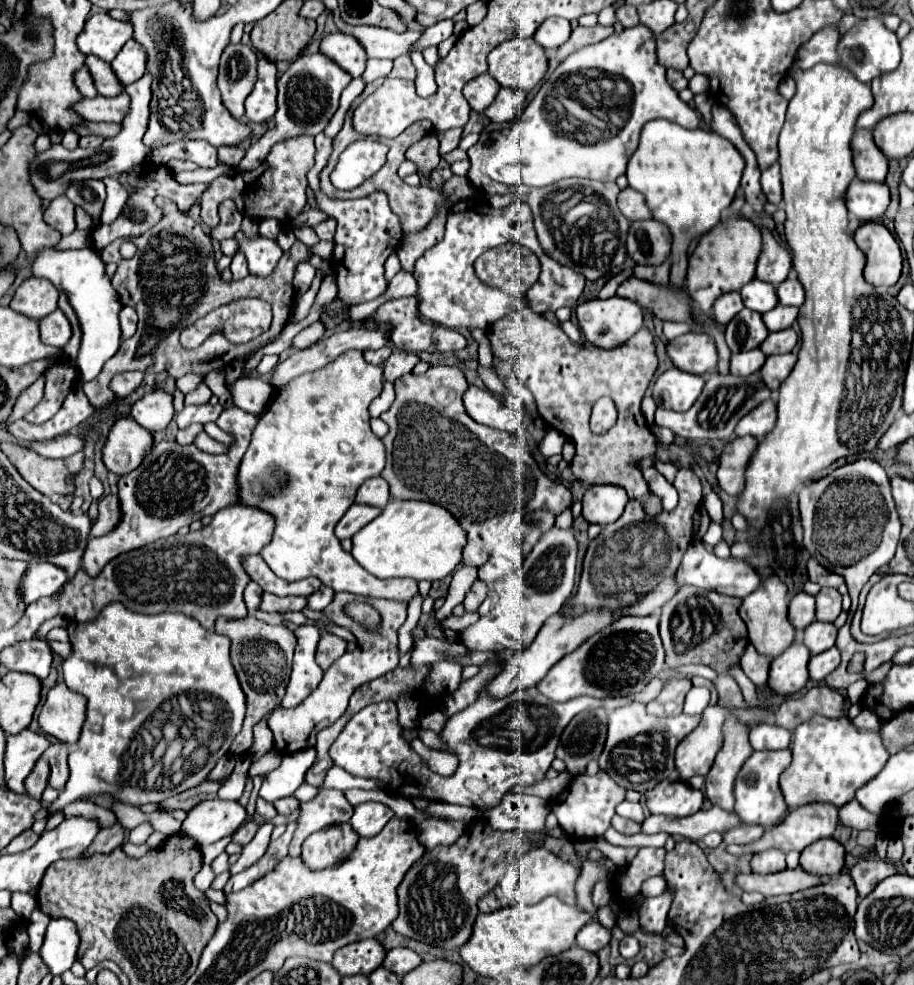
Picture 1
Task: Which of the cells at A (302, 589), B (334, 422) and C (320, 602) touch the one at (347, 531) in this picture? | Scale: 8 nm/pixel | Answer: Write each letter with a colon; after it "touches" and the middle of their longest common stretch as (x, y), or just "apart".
A: apart
B: touches (337, 521)
C: apart

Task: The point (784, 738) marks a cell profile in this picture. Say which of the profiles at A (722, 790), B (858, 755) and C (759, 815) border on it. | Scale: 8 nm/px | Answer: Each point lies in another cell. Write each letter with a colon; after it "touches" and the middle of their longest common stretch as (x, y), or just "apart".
A: touches (750, 742)
B: touches (790, 740)
C: touches (771, 750)

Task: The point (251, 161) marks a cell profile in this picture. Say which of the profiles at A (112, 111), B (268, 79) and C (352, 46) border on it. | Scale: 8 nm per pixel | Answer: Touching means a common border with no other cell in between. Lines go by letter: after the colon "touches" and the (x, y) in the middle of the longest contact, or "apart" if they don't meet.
A: apart
B: touches (276, 98)
C: touches (336, 63)

